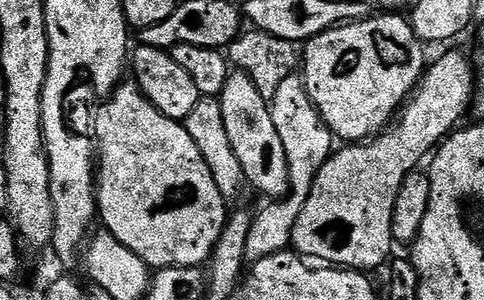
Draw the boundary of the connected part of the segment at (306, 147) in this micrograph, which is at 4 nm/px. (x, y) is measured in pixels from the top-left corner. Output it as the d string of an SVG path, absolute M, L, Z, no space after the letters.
M293 75L282 79L282 87L274 91L270 108L274 127L278 127L278 135L282 139L282 147L286 147L286 159L290 167L290 191L284 197L269 200L260 210L255 210L250 223L250 235L246 238L244 260L248 263L285 252L291 246L294 223L298 223L298 215L302 215L302 207L306 207L306 199L312 190L316 172L334 152L334 135L314 107L304 86L303 76Z

